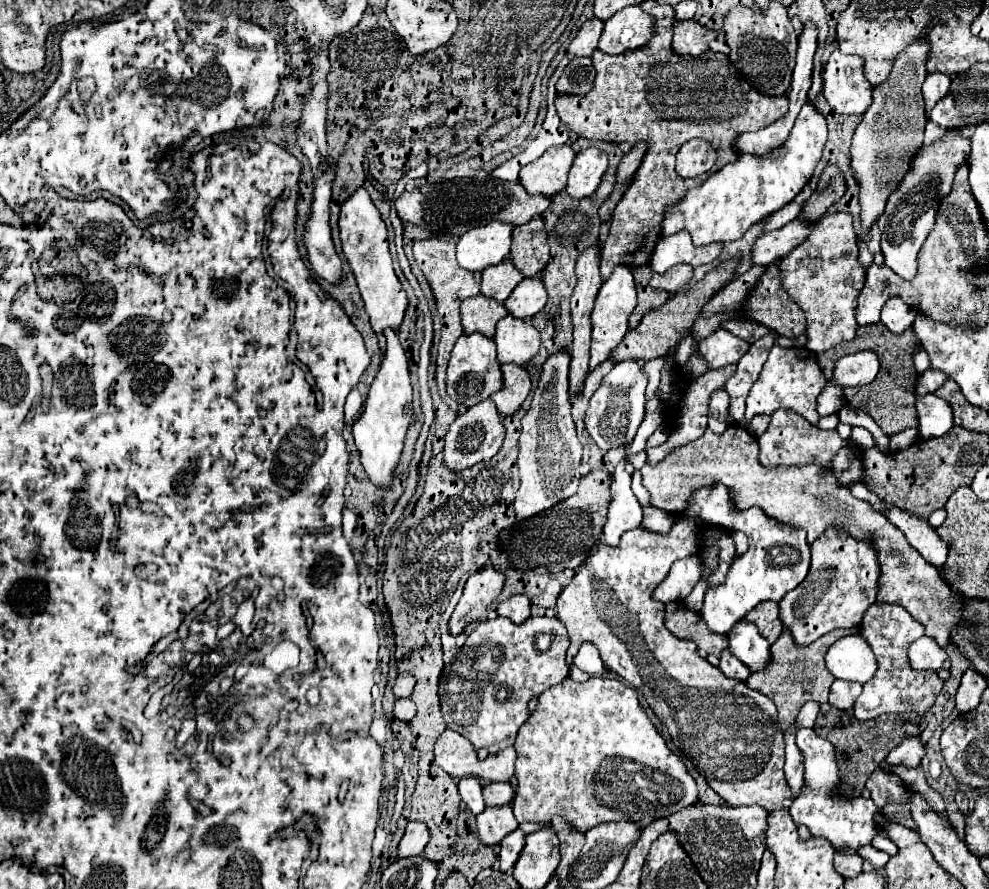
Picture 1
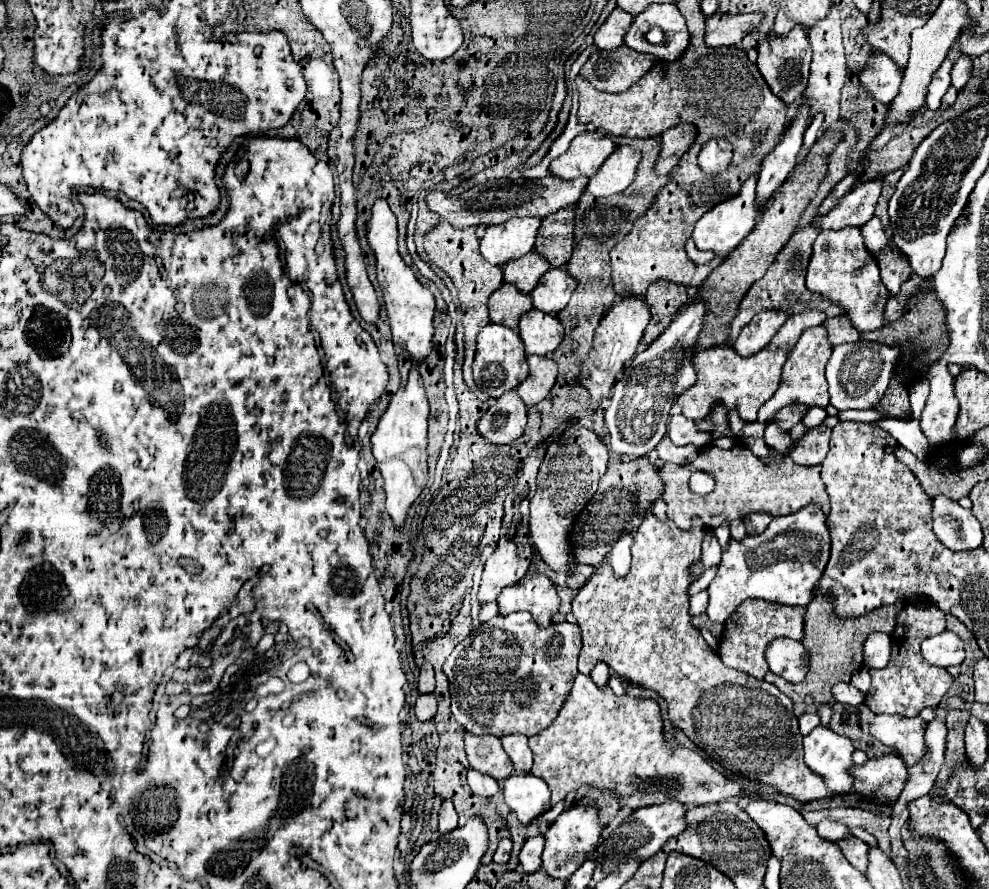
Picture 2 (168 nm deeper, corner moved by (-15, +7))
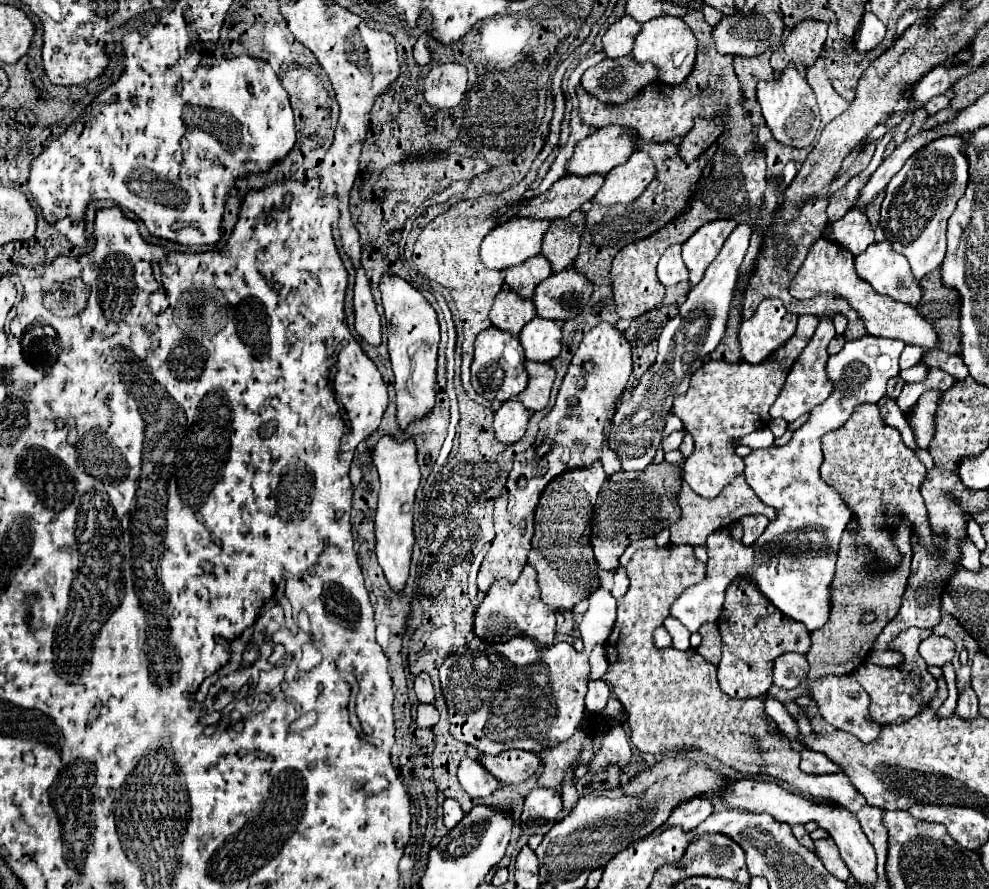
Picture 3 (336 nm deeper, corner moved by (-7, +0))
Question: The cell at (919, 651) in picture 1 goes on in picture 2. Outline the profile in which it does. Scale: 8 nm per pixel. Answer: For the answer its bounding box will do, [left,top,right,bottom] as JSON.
[922,630,964,666]

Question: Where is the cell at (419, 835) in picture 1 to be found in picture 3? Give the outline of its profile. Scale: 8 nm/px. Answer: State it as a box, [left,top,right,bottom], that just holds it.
[444,799,464,829]

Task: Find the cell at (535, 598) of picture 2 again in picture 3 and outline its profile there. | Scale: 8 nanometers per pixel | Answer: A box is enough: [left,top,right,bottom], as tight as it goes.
[474,565,556,647]

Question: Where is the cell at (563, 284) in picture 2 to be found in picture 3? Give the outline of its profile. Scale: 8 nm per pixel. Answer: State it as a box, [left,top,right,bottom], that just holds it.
[534,267,594,321]

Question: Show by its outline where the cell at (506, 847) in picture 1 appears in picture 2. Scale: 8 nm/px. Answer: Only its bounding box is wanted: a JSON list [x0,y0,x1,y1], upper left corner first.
[520,834,544,872]

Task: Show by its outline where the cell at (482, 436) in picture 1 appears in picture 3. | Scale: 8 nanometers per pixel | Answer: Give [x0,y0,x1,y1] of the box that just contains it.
[494,401,530,443]

